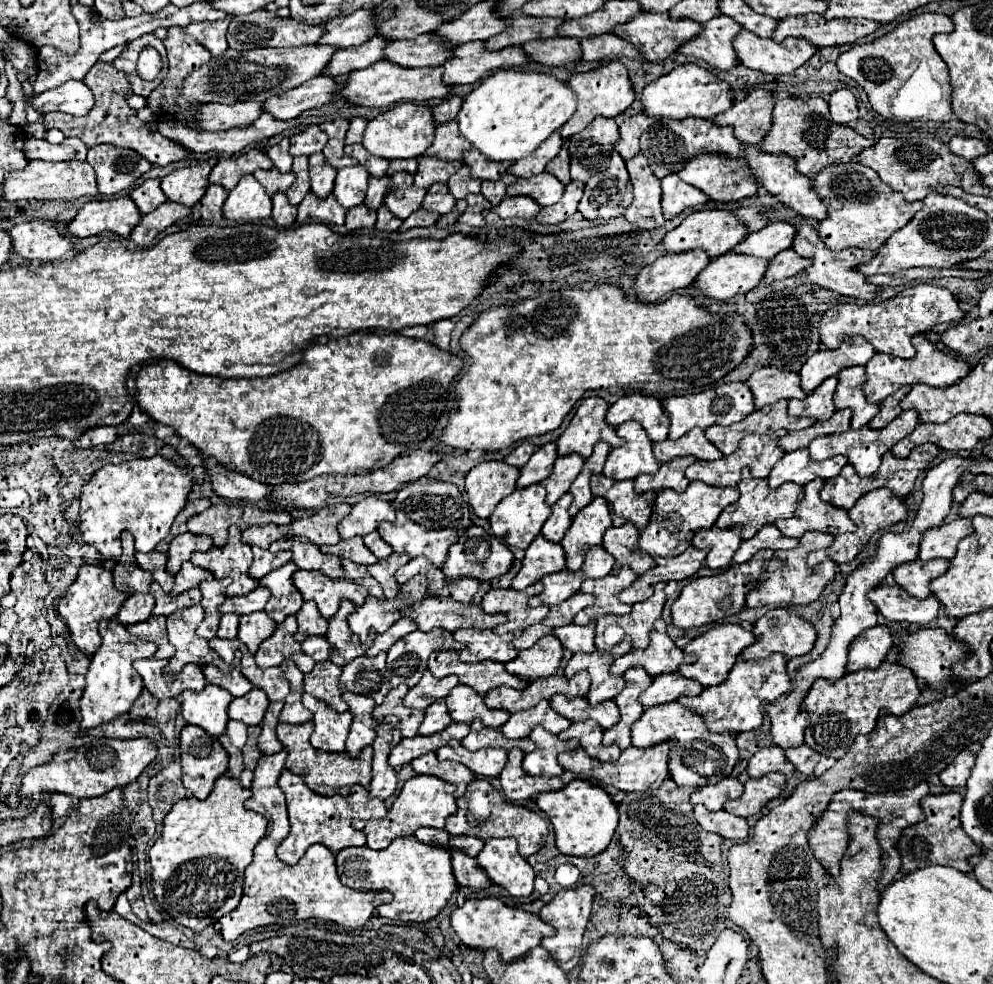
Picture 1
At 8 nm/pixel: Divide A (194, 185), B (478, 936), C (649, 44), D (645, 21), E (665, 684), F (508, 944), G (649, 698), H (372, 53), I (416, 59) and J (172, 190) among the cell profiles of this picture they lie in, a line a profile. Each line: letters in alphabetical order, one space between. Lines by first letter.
A J
B F
C D
E G
H
I

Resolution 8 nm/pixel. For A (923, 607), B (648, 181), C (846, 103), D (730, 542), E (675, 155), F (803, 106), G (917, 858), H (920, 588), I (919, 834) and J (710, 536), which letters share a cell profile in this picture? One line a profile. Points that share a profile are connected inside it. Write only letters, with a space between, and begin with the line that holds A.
A
B
C
D J
E
F
G I
H

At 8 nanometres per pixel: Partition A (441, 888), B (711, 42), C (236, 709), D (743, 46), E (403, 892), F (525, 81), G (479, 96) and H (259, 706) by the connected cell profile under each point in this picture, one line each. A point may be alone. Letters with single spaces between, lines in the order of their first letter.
A E
B
C H
D
F G

